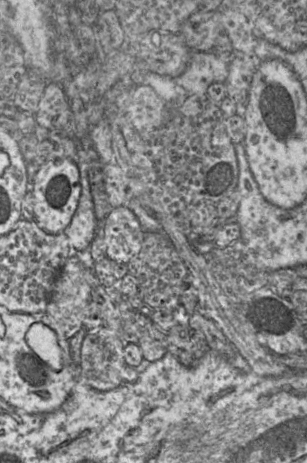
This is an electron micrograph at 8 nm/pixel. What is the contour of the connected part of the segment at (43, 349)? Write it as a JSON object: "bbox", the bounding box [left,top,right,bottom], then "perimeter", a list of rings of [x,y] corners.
{"bbox":[25,323,63,370],"perimeter":[[[34,323],[25,334],[29,348],[53,370],[63,368],[62,350],[53,329],[43,323]]]}

